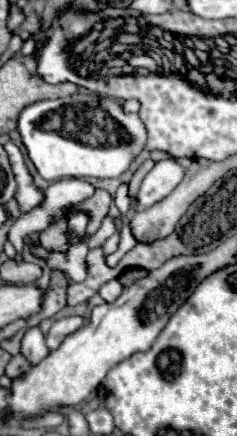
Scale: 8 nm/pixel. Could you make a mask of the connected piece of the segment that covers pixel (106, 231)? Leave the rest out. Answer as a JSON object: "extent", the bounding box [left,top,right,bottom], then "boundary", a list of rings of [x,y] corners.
{"extent":[88,220,116,248],"boundary":[[[106,220],[106,224],[102,224],[100,226],[100,230],[88,240],[88,248],[98,248],[98,246],[102,246],[112,234],[116,232],[116,228],[114,228],[114,224],[110,222],[110,220]]]}

